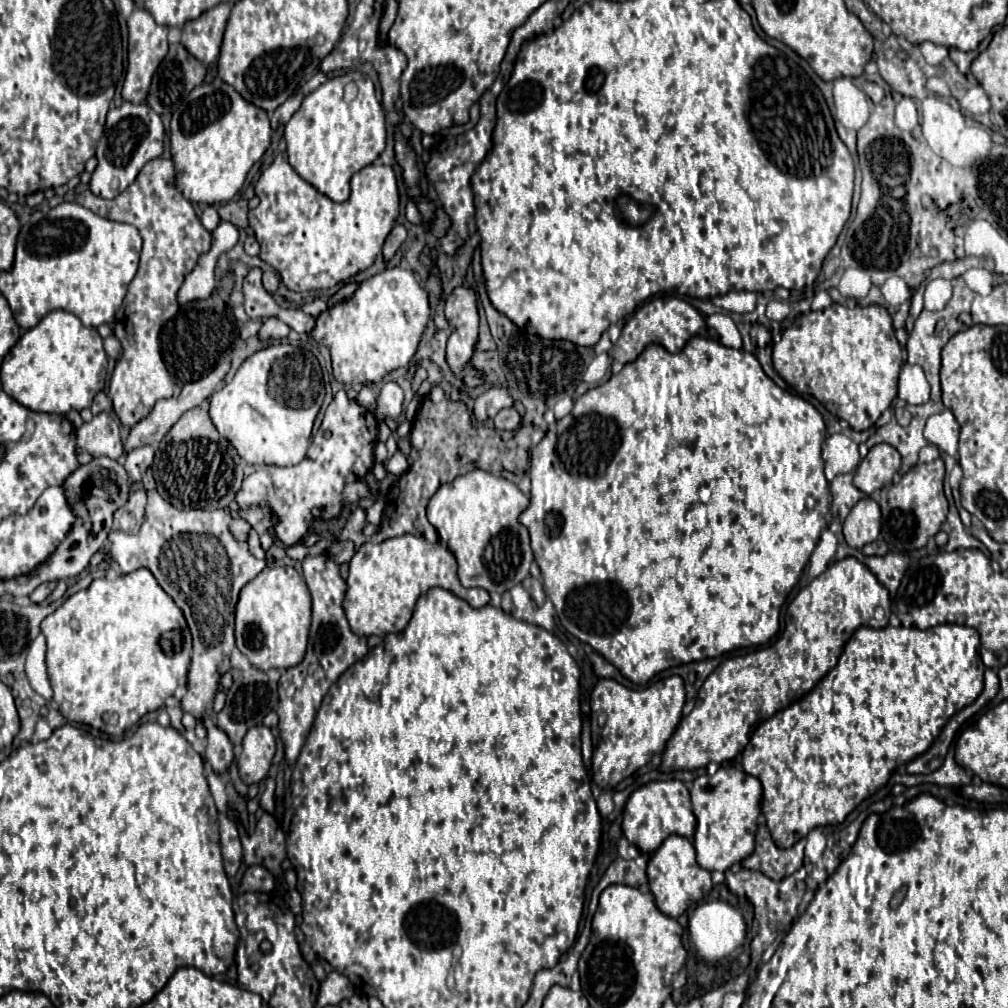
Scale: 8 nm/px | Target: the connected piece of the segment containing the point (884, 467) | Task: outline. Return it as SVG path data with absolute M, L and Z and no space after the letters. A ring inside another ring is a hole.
M876 444L858 464L854 472L854 486L866 494L872 494L892 482L892 476L900 468L900 454L890 444Z

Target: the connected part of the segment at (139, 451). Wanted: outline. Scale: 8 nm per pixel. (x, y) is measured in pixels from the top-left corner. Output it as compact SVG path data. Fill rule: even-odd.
M152 446L136 448L136 450L132 450L132 452L126 456L124 468L126 468L126 472L128 472L128 482L130 482L130 486L142 480L142 474L150 468L152 460L154 460L154 448L152 448Z

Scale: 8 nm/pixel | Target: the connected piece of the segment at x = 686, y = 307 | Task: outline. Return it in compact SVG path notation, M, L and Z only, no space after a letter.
M656 296L646 302L622 328L618 342L614 344L614 360L628 364L638 358L638 354L652 342L662 344L668 352L678 352L692 336L702 336L706 332L706 316L700 314L688 302L674 296Z

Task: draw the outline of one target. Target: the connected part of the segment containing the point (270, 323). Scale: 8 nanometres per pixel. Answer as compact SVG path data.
M266 318L262 322L262 328L258 330L258 338L260 340L282 340L286 338L290 332L290 326L280 322L278 318Z

